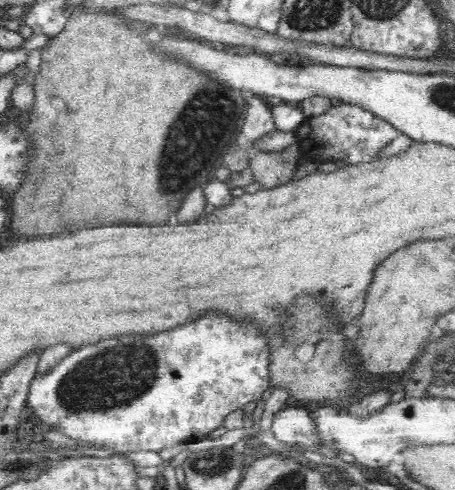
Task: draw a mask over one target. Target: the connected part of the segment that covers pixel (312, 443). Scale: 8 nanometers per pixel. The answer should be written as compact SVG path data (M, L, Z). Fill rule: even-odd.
M299 406L295 408L280 409L273 414L271 431L275 438L289 446L301 446L317 451L321 455L333 457L337 450L320 446L318 435L314 431L312 408Z

